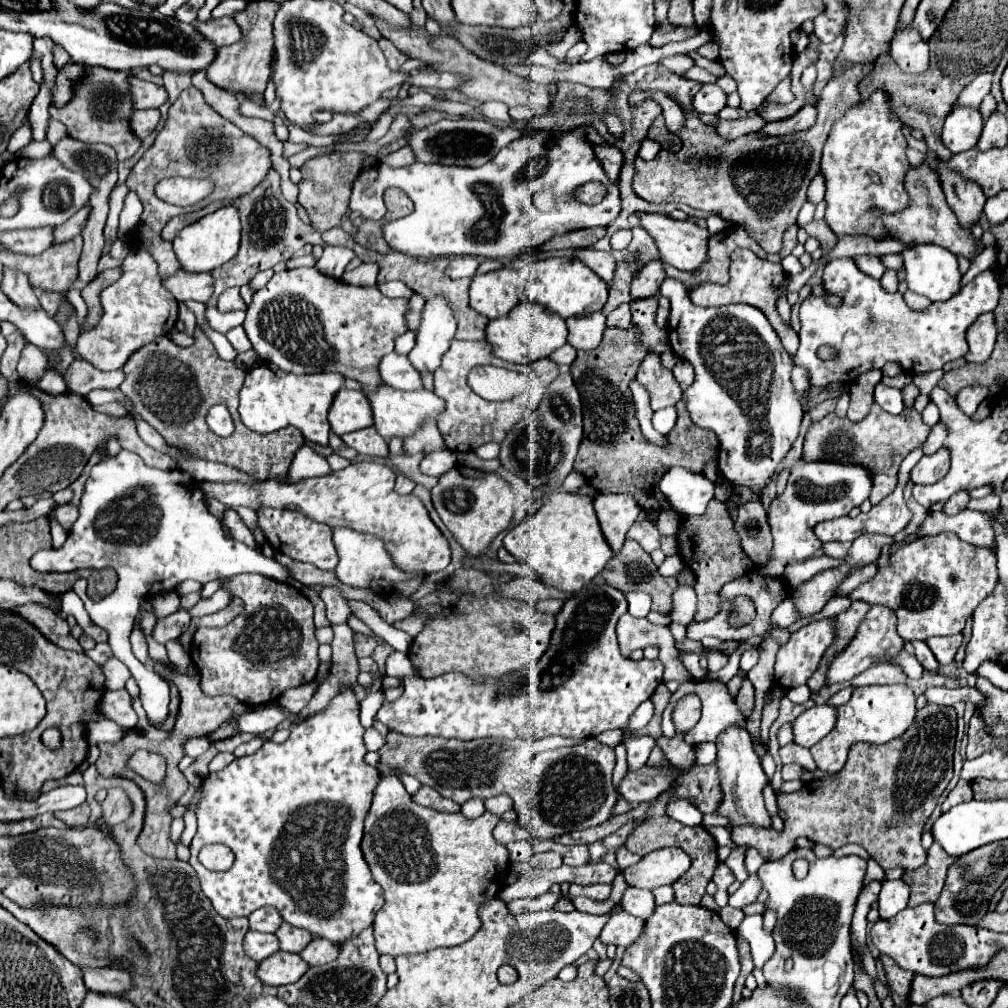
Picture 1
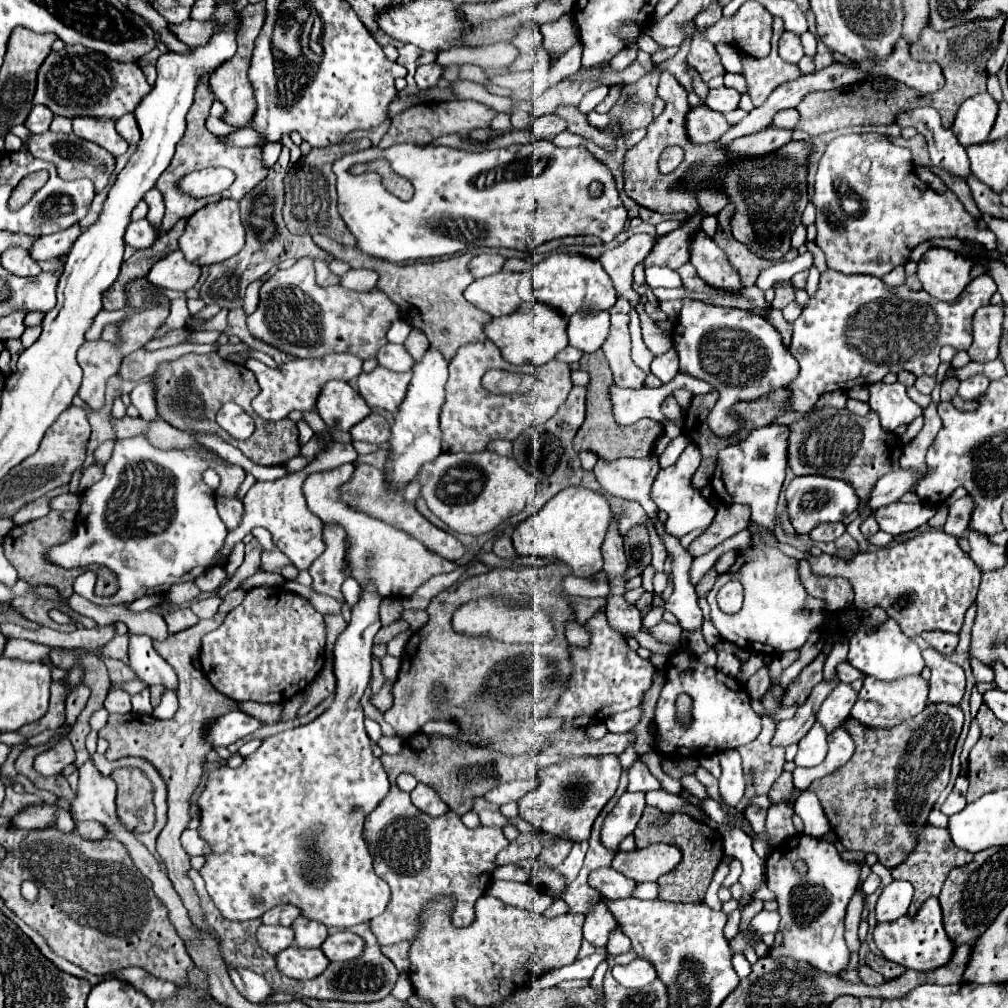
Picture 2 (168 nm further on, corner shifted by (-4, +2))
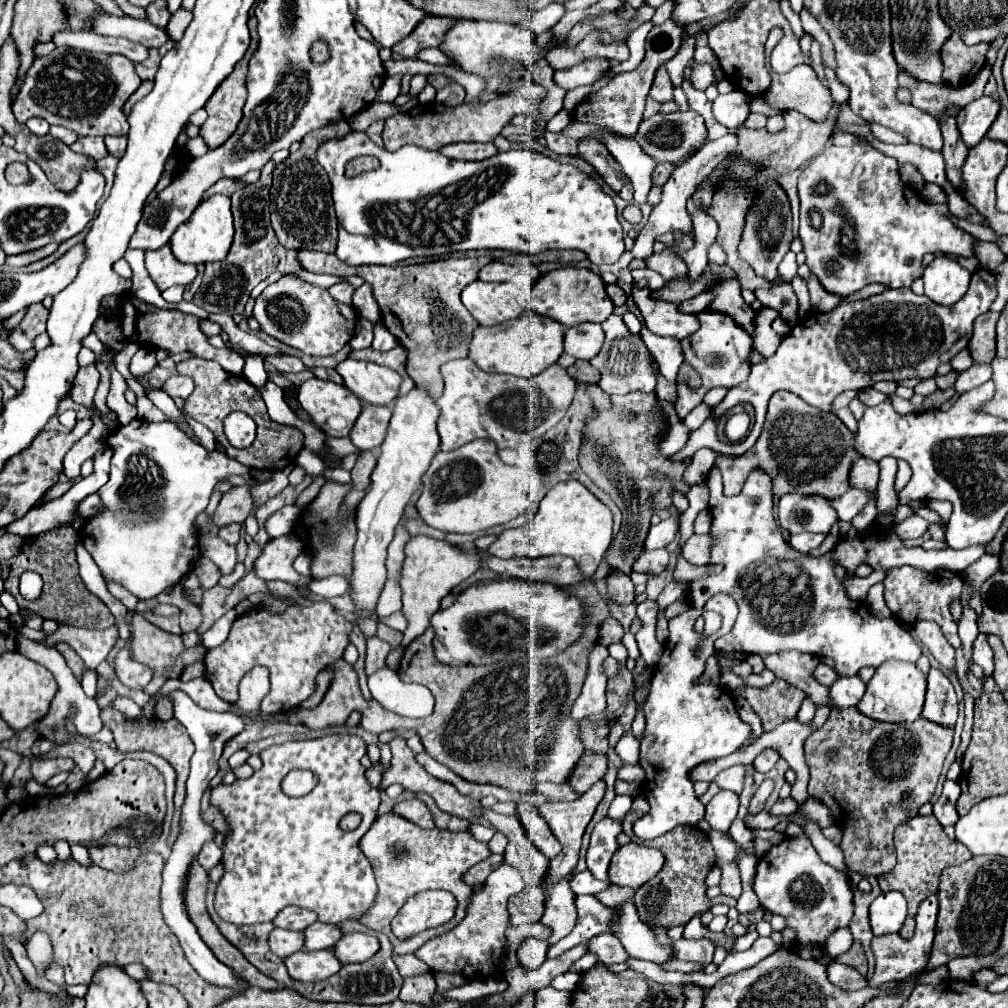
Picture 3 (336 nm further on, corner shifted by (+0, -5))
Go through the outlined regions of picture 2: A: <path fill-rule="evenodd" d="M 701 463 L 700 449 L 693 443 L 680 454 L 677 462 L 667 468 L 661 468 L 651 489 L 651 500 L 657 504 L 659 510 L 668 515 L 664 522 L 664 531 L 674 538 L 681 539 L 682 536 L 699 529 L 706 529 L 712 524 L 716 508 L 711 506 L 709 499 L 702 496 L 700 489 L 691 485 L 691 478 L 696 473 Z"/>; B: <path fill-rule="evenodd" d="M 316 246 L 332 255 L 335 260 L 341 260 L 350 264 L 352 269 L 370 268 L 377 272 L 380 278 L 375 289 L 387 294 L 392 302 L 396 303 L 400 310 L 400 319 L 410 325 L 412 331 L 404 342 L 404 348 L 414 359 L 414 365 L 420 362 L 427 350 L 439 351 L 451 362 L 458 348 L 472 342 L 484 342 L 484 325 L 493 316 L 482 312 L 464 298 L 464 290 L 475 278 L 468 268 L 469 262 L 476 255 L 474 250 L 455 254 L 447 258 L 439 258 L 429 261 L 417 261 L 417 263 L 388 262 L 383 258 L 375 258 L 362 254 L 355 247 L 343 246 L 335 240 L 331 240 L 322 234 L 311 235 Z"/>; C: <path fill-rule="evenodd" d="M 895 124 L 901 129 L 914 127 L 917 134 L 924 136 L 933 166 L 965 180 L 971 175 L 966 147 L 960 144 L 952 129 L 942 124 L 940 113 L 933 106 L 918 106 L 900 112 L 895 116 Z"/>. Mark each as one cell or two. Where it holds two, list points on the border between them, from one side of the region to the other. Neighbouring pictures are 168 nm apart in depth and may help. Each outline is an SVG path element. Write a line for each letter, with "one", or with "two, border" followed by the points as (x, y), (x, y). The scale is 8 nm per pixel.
A: one
B: two, border (412, 329), (418, 329), (425, 336), (429, 343), (429, 348)
C: one

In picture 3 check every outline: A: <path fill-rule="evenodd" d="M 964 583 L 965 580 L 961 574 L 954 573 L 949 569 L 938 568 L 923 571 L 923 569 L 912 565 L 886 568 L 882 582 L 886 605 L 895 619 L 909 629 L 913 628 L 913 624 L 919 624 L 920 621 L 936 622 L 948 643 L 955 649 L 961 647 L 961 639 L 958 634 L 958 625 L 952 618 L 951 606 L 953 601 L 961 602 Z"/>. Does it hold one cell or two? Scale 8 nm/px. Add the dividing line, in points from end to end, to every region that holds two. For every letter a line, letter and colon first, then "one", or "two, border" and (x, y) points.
A: one

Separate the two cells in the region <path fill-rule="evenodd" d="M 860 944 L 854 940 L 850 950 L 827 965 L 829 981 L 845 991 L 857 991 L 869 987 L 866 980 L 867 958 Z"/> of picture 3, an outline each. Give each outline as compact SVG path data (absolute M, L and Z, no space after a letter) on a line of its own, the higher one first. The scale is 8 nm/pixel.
M854 940L850 950L846 951L846 953L843 953L843 955L836 957L835 962L849 965L849 967L857 969L857 972L861 973L862 976L866 976L867 958L866 955L864 955L864 950L860 944L861 943L859 941Z
M830 962L827 965L827 975L831 983L845 991L857 991L869 987L866 976L862 976L857 969L842 963Z

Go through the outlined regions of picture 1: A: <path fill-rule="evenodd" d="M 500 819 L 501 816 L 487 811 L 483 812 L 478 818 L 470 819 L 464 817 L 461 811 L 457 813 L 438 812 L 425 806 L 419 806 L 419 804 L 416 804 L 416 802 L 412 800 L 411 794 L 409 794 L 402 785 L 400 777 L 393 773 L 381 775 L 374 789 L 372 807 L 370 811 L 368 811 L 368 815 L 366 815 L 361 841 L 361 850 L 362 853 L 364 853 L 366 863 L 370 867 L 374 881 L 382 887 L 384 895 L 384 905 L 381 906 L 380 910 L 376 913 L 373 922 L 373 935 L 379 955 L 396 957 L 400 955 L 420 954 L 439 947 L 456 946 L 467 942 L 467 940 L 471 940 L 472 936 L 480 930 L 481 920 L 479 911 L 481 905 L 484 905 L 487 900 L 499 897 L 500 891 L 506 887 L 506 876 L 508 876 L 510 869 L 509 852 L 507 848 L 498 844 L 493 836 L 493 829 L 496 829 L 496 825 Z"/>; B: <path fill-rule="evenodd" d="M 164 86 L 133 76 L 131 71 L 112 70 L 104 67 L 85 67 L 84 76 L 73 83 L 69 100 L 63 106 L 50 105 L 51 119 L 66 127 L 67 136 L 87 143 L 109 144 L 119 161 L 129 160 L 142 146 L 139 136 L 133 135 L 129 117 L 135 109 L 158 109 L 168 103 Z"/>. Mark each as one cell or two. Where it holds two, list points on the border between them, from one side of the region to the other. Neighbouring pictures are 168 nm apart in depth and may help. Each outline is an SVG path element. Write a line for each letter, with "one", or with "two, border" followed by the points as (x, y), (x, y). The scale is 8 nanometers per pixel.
A: one
B: two, border (132, 75), (128, 80), (128, 88), (131, 91), (134, 109)

